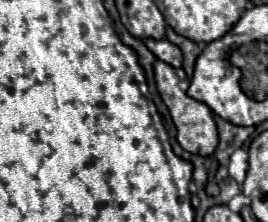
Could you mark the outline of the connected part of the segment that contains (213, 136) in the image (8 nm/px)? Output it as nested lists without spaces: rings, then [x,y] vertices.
[[[157,61],[155,63],[155,83],[157,83],[157,89],[161,93],[161,99],[163,103],[167,105],[171,117],[173,117],[173,123],[177,127],[177,141],[179,145],[193,153],[193,155],[213,155],[215,149],[217,149],[217,143],[219,143],[219,135],[217,135],[217,125],[215,125],[215,119],[213,119],[213,111],[191,99],[187,95],[187,89],[189,89],[189,77],[185,75],[183,69],[175,69],[175,67],[169,67],[167,63],[161,63]]]

